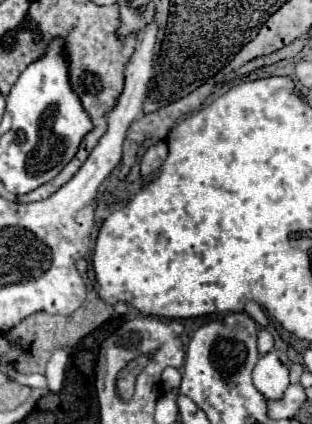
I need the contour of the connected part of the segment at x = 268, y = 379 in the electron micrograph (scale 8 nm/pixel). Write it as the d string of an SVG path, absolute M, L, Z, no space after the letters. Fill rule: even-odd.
M270 351L266 355L262 355L254 367L254 387L266 397L266 399L282 399L282 393L288 389L290 381L288 381L288 363L286 363L286 355L282 351Z

